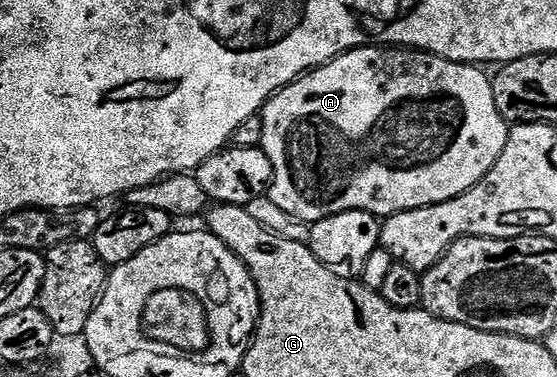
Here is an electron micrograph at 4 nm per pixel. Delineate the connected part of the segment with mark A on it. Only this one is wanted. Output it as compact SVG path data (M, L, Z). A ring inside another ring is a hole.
M371 45L354 47L345 51L322 67L298 76L293 83L282 87L270 97L260 114L264 133L261 148L272 161L274 182L270 184L268 198L276 201L284 213L292 213L292 217L303 219L305 223L315 223L329 215L345 211L367 211L379 217L389 217L401 211L411 211L421 207L431 207L449 199L460 197L487 175L496 165L500 153L504 153L504 145L510 136L510 127L506 118L496 109L494 85L489 74L485 75L481 66L472 63L457 63L444 57L434 55L431 51L403 49L397 45Z

